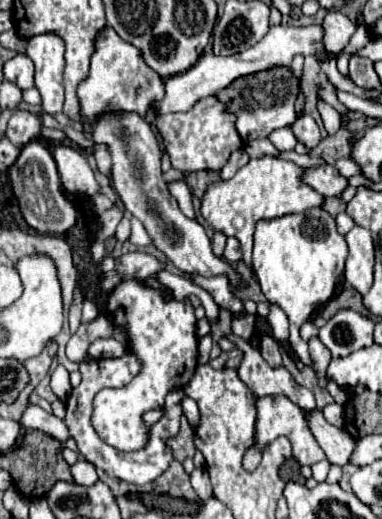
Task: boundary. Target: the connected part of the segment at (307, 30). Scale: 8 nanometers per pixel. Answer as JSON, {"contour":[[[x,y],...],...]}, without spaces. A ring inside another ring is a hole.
{"contour":[[[277,25],[277,27],[271,27],[269,33],[255,47],[251,47],[247,51],[241,51],[241,53],[229,55],[229,57],[217,57],[211,51],[207,51],[185,73],[167,77],[165,95],[159,101],[159,107],[157,107],[155,113],[165,115],[165,113],[191,111],[191,107],[199,99],[205,99],[207,95],[215,95],[217,91],[225,89],[237,77],[251,75],[251,73],[257,73],[257,71],[265,71],[265,69],[279,67],[279,65],[291,65],[291,61],[297,53],[313,55],[313,57],[319,59],[321,51],[325,51],[325,47],[323,47],[323,25],[309,25],[309,27],[283,27],[283,25]]]}

